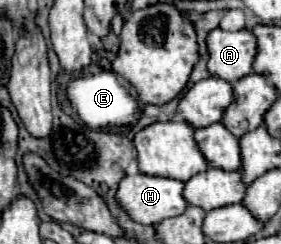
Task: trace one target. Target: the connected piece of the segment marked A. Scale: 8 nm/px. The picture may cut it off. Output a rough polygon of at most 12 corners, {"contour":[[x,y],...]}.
{"contour":[[251,30],[207,36],[207,70],[237,82],[253,70]]}

